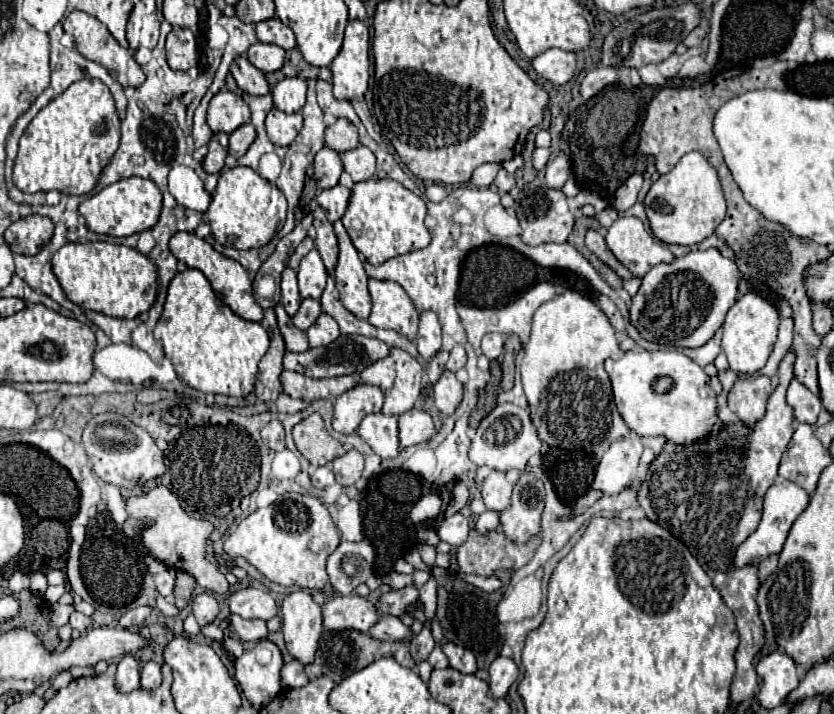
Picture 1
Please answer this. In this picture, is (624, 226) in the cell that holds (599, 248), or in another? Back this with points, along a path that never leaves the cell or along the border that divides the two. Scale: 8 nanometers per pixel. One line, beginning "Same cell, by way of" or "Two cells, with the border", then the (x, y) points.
Two cells, with the border (604, 232), (606, 244), (611, 253), (635, 277)

